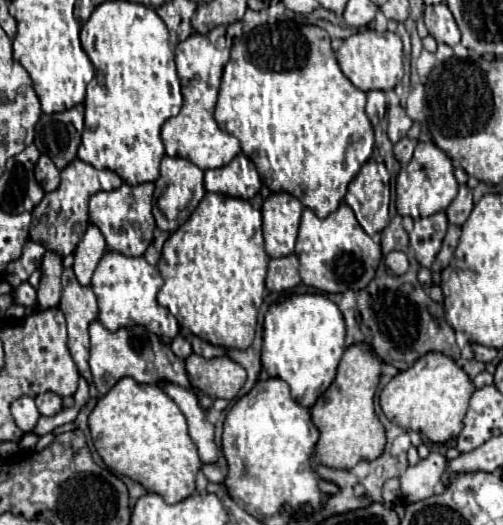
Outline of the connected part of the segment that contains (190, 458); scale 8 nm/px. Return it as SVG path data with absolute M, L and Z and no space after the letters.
M122 377L92 409L88 417L90 433L94 447L102 461L116 473L122 473L138 483L142 483L148 491L154 491L164 497L166 503L178 503L190 497L196 489L196 473L200 471L202 463L196 451L194 441L188 435L188 425L178 409L178 405L158 387L158 385L142 385L132 377Z

